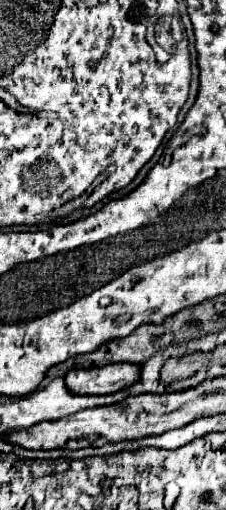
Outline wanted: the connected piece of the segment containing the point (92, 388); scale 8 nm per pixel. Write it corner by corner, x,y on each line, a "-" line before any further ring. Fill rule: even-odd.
107,364
101,368
73,368
65,376
65,384
73,394
113,394
137,382
135,364

